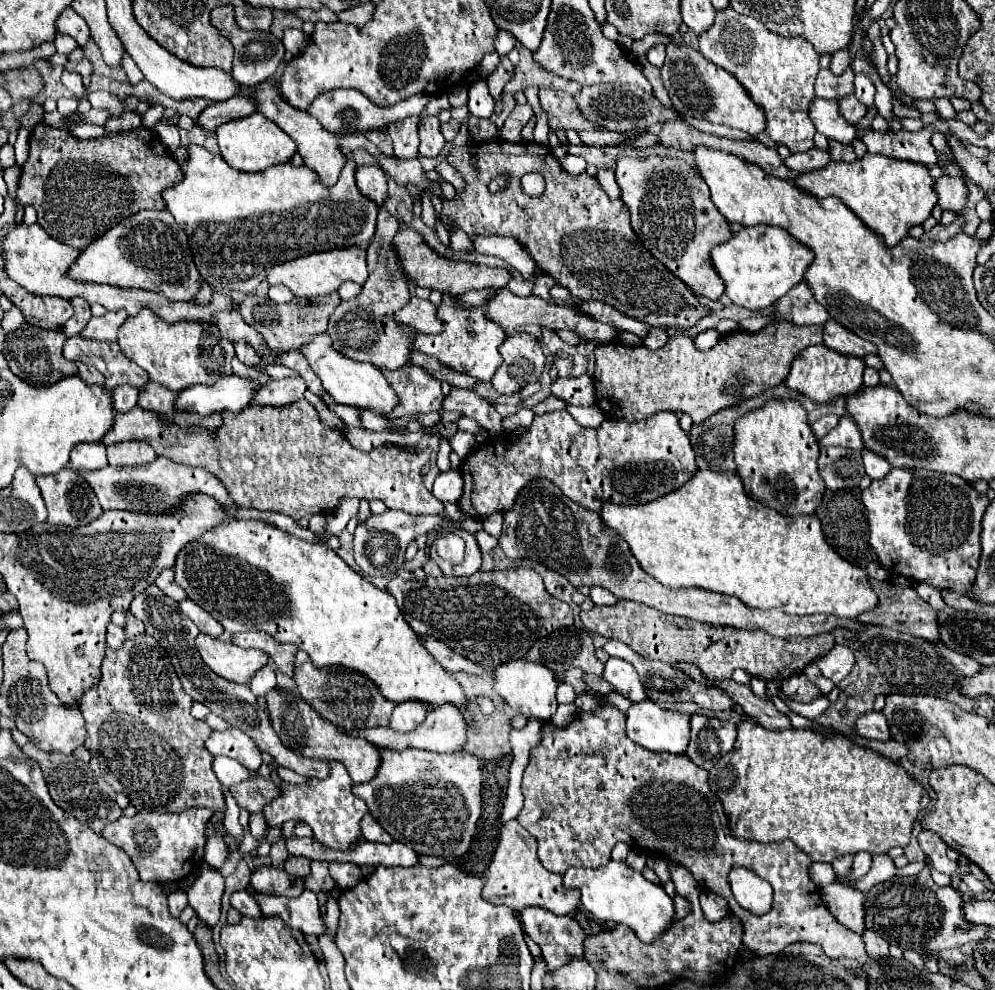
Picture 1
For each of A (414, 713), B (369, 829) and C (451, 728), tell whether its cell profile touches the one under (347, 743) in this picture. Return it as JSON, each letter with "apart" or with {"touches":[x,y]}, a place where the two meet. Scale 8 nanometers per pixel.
{"A":"apart","B":"apart","C":{"touches":[366,739]}}

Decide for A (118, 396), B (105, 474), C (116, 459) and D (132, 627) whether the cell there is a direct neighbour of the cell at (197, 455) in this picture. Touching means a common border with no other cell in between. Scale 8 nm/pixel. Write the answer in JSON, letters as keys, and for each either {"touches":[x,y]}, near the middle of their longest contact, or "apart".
{"A":{"touches":[126,412]},"B":{"touches":[203,468]},"C":{"touches":[137,440]},"D":"apart"}

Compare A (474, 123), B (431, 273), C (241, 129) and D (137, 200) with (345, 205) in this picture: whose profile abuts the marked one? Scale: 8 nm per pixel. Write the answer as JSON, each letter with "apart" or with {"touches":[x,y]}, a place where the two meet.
{"A":"apart","B":"apart","C":{"touches":[249,172]},"D":{"touches":[172,186]}}

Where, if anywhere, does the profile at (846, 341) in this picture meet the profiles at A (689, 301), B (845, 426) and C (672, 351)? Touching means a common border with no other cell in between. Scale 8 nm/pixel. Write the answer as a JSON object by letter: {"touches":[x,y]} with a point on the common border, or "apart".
{"A":"apart","B":"apart","C":{"touches":[822,334]}}

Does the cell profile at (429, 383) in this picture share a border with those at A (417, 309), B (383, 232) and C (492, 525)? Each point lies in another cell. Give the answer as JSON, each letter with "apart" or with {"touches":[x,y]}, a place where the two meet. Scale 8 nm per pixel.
{"A":"apart","B":{"touches":[395,369]},"C":"apart"}

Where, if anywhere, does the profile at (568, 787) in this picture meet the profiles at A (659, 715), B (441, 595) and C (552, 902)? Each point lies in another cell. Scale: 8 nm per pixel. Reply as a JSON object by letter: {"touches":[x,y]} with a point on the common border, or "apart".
{"A":{"touches":[643,746]},"B":"apart","C":{"touches":[536,848]}}

